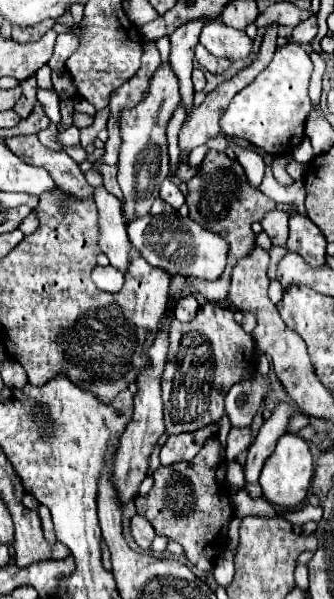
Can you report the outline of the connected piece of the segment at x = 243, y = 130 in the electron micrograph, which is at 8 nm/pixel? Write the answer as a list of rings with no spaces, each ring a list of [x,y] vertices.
[[[287,42],[283,48],[277,48],[269,66],[231,100],[231,106],[221,118],[221,130],[251,142],[271,156],[291,156],[303,140],[305,120],[311,112],[311,72],[313,62],[301,44]]]

